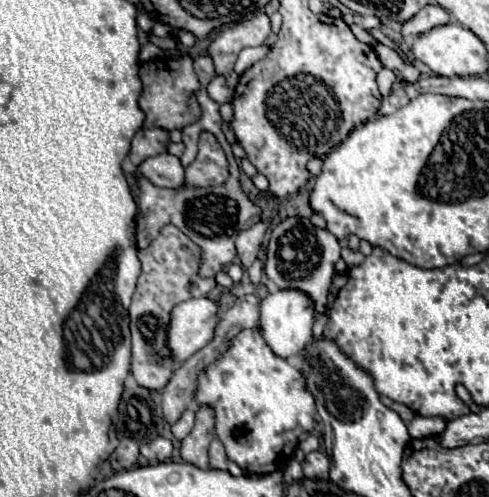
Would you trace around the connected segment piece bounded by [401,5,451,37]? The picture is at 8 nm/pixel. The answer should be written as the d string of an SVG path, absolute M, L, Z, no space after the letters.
M427 5L423 7L411 21L405 21L401 25L401 33L405 37L409 35L419 35L419 33L427 33L431 31L433 27L439 27L439 25L447 25L451 21L449 13L439 7L439 5Z

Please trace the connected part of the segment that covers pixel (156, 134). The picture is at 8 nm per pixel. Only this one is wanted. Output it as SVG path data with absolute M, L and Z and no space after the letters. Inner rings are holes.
M155 127L155 129L139 129L131 141L131 151L129 151L129 159L133 165L143 163L149 157L155 157L159 153L167 151L167 145L171 143L169 139L169 131Z

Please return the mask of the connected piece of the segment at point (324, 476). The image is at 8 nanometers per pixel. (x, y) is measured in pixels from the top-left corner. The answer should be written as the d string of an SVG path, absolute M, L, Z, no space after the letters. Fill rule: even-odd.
M313 451L303 461L303 473L307 479L327 481L329 479L329 459L321 451Z

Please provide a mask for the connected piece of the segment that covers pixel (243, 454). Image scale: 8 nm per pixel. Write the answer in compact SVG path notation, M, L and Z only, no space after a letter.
M245 329L243 333L239 333L239 337L235 337L235 341L231 343L231 349L223 353L223 357L215 365L199 375L199 393L195 395L195 399L197 403L213 407L217 437L225 445L227 457L235 461L243 469L243 473L249 475L267 475L287 467L295 453L295 445L299 443L299 435L313 431L317 423L315 399L309 393L303 375L269 349L259 329Z

